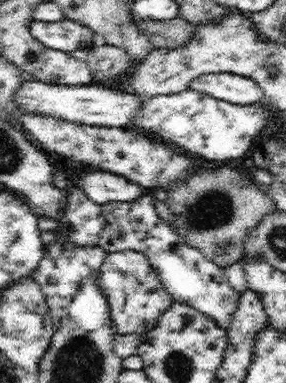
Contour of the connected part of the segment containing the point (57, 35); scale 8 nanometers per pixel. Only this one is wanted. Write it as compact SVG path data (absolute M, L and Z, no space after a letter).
M63 19L59 22L35 21L29 24L29 32L36 40L49 48L60 49L63 52L73 52L95 46L95 34L84 24L74 20Z

